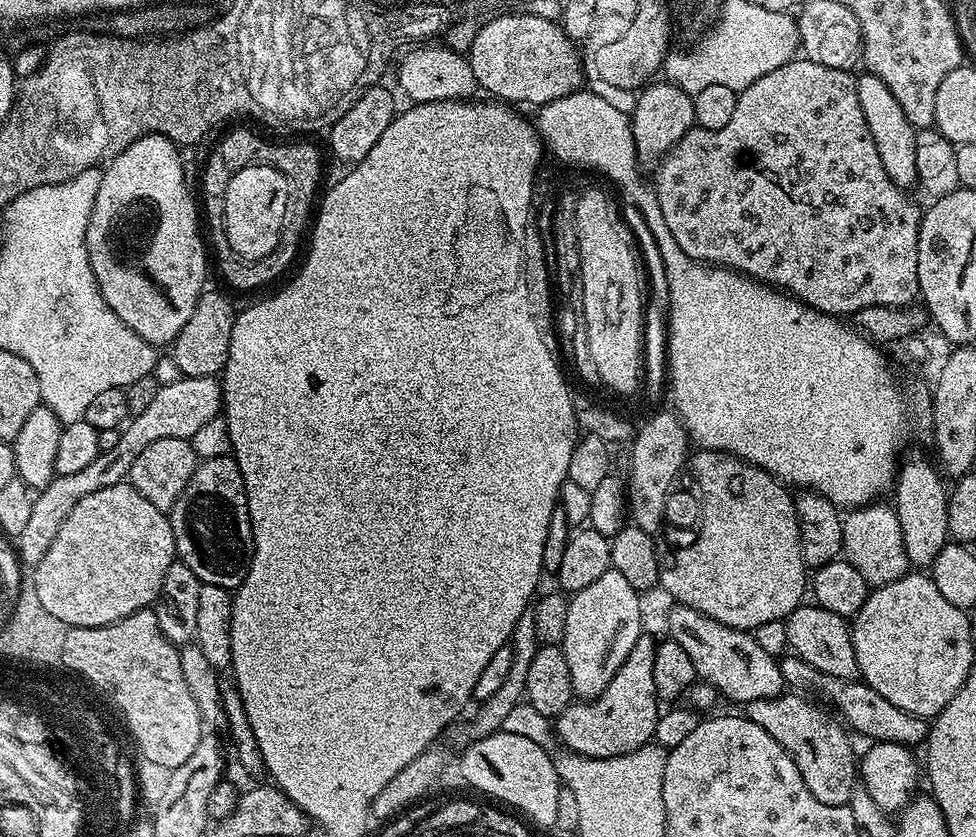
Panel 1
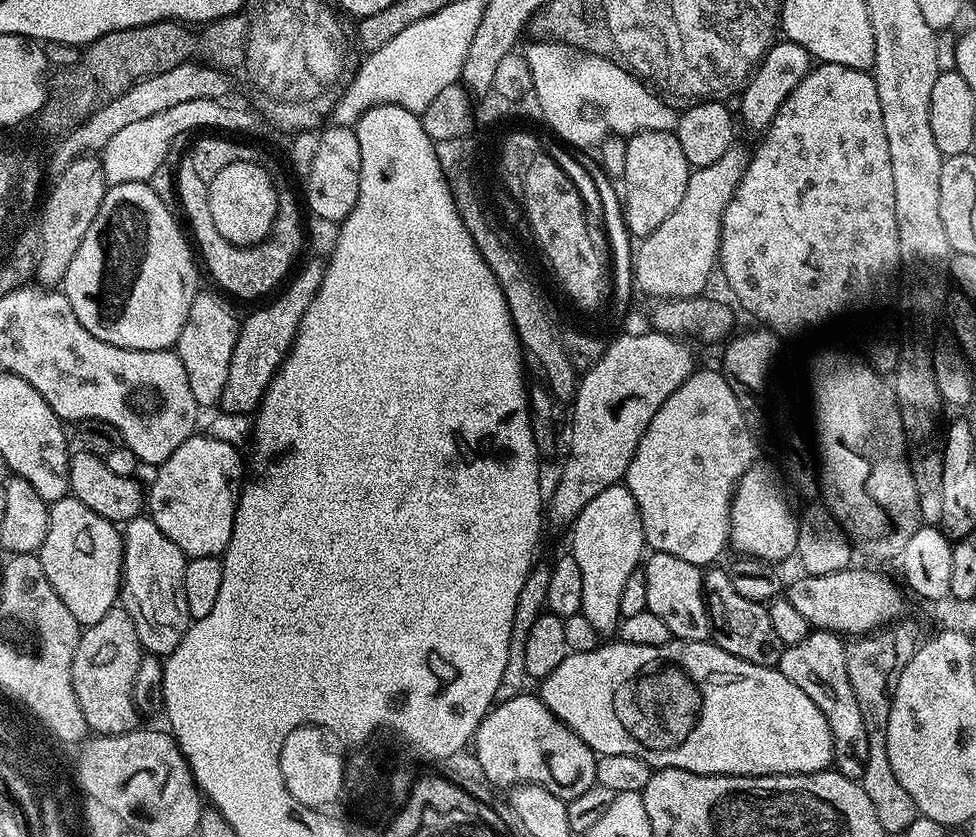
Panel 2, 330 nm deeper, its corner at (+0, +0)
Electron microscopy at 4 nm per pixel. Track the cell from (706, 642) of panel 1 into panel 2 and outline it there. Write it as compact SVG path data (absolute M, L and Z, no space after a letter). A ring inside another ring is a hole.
M655 551L643 561L642 567L646 578L647 611L658 614L675 639L708 640L712 623L708 621L708 610L704 602L704 572L672 554Z

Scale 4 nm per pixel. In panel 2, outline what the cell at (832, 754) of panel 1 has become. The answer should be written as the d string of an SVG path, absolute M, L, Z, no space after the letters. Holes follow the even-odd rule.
M809 631L806 638L797 644L789 644L781 651L778 665L780 672L822 710L832 735L832 750L835 767L846 778L863 781L866 762L868 761L868 739L866 738L866 722L862 722L862 710L858 710L858 698L854 698L854 690L850 686L850 674L846 674L846 644L835 632Z

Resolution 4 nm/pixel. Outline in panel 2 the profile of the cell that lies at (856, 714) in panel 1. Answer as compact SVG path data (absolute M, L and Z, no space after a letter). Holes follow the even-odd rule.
M712 566L704 572L704 602L708 610L708 621L712 623L711 639L726 654L742 658L754 666L775 668L779 665L782 645L774 626L770 626L770 614L767 607L748 598L742 598L734 590L734 582L727 571Z

